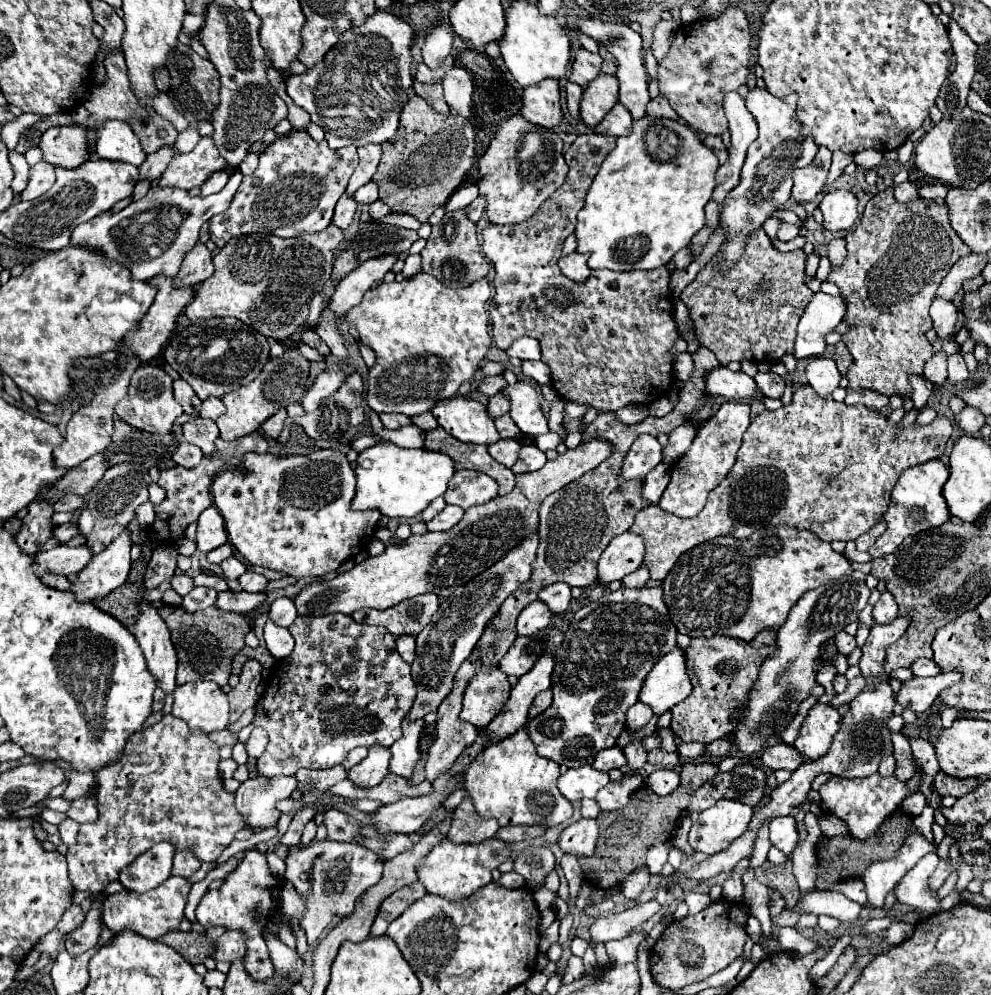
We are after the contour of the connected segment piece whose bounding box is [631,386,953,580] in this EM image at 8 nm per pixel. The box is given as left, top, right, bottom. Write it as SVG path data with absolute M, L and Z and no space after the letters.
M799 386L789 406L781 406L775 412L765 410L753 420L743 436L737 462L727 478L709 494L705 508L697 516L677 518L665 514L659 510L659 506L649 506L635 516L631 532L639 534L645 542L643 562L649 566L653 580L663 580L685 550L691 550L707 538L749 538L755 530L769 524L791 524L799 530L811 530L825 542L855 540L867 532L879 516L883 516L891 498L891 488L901 472L939 458L947 440L951 438L951 432L951 422L945 416L937 416L929 426L923 428L913 424L901 430L891 426L885 416L865 406L847 406L843 402L835 402L833 398L819 398L811 386Z

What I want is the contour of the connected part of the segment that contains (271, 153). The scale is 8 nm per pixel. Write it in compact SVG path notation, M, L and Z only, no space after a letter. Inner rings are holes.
M293 130L291 134L277 138L259 156L259 168L255 174L243 176L231 206L209 220L211 240L223 248L231 238L253 232L291 238L325 230L357 162L355 146L333 152L325 140L315 142L305 130Z

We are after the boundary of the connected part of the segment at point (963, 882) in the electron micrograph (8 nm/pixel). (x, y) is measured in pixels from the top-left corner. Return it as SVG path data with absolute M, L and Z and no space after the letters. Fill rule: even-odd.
M962 857L960 869L958 871L958 879L956 882L956 889L960 892L967 888L968 883L974 878L971 868Z

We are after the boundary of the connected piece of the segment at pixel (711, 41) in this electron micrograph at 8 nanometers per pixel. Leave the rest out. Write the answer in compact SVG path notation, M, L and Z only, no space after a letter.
M727 8L717 20L701 18L677 30L667 56L659 62L659 90L693 130L721 136L727 128L723 98L747 82L751 34L739 8Z

